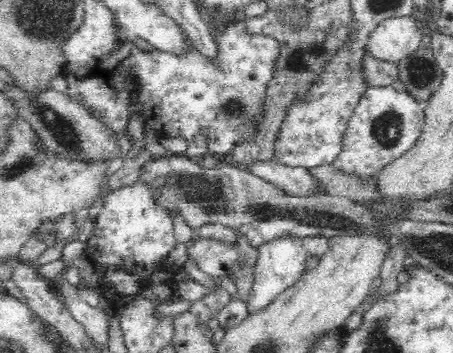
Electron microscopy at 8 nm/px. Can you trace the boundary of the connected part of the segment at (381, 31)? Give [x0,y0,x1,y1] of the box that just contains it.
[367,15,422,63]

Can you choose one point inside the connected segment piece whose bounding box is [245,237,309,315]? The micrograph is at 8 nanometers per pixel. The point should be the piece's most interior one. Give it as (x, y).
(280, 263)

